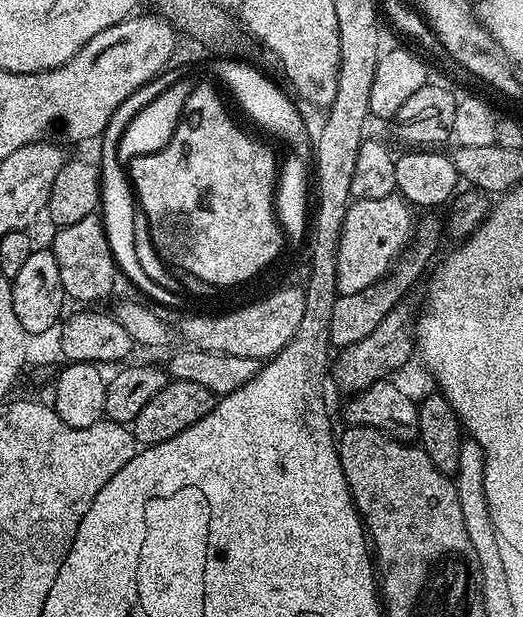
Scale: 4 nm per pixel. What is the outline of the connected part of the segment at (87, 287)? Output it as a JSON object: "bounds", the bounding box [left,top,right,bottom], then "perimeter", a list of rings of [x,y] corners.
{"bounds":[52,214,116,305],"perimeter":[[[101,214],[83,217],[76,225],[57,228],[52,250],[56,265],[60,265],[60,285],[66,291],[67,300],[75,299],[78,305],[94,305],[113,289],[116,268],[108,237],[102,228]]]}

